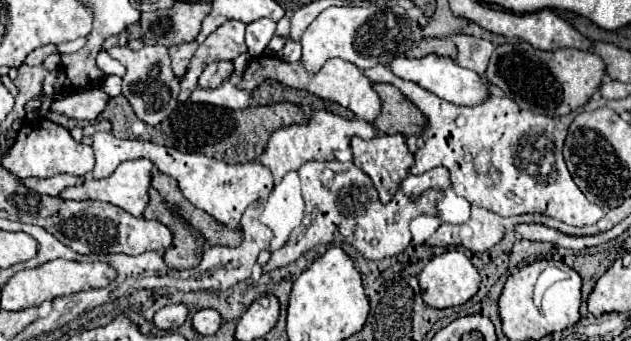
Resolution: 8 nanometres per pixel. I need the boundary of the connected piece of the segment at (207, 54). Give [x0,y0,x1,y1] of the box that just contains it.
[183,20,247,84]

